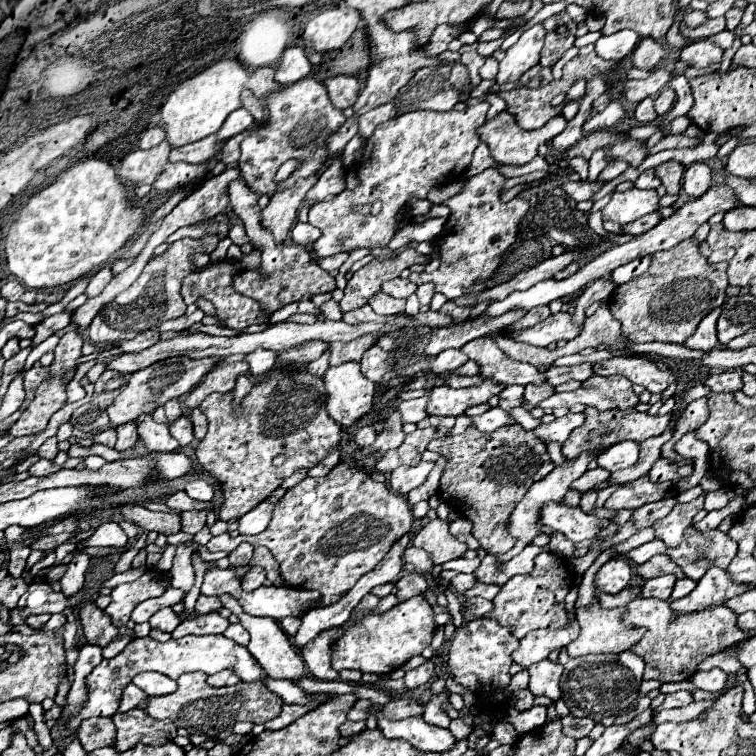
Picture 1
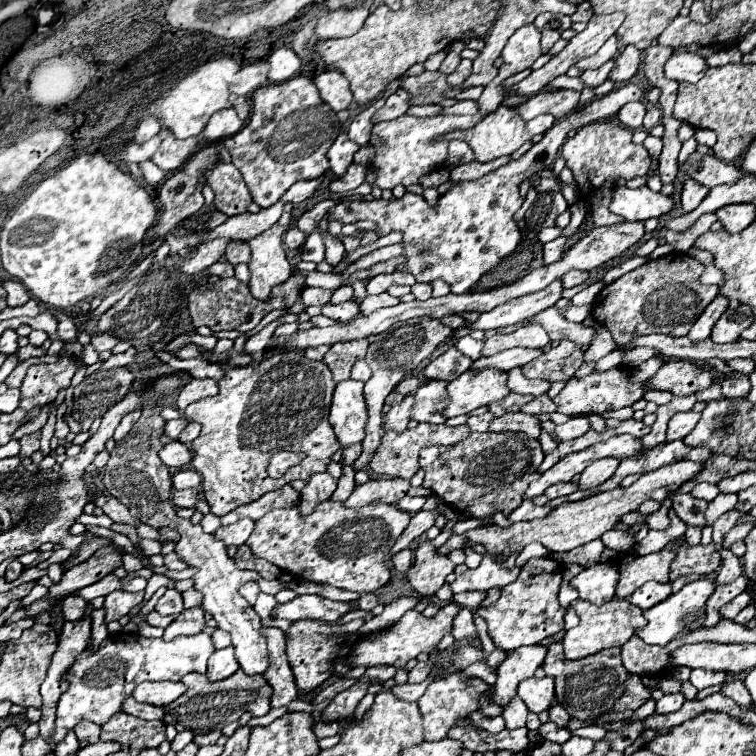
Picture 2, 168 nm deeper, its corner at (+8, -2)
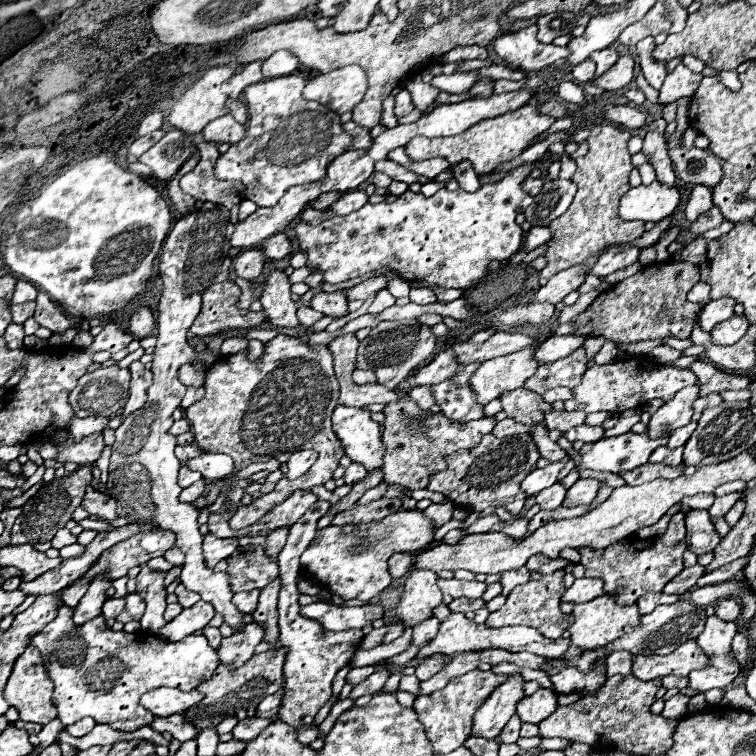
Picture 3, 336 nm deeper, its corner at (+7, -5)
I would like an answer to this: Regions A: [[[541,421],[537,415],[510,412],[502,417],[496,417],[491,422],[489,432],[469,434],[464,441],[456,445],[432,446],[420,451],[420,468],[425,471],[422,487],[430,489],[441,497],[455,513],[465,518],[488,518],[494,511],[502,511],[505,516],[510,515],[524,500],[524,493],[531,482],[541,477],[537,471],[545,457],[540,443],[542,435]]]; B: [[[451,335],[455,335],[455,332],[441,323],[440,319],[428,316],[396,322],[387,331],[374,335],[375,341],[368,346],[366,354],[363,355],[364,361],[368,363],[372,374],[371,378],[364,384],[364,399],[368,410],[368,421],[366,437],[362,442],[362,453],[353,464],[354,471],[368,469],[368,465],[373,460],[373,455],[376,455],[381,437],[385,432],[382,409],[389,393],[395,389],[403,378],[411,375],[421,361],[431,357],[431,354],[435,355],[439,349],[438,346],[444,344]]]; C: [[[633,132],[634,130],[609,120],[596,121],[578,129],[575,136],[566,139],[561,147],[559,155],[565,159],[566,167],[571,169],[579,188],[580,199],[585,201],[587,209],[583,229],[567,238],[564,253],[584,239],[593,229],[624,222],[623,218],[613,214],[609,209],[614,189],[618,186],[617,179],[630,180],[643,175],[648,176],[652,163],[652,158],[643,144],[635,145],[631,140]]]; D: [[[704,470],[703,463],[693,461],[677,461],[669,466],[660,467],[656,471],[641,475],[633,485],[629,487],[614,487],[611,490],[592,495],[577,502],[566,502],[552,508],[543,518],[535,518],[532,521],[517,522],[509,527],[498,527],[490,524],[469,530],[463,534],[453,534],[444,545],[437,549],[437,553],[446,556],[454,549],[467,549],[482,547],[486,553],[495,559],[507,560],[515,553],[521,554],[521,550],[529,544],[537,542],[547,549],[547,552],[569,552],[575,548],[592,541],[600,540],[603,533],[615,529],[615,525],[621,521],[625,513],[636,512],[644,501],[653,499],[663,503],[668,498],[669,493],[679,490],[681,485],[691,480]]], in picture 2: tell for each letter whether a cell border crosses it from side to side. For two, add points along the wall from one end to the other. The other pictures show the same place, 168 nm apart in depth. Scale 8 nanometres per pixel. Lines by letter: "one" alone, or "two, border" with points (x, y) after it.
A: two, border (489, 432), (522, 431), (528, 436), (539, 440)
B: one
C: one
D: one

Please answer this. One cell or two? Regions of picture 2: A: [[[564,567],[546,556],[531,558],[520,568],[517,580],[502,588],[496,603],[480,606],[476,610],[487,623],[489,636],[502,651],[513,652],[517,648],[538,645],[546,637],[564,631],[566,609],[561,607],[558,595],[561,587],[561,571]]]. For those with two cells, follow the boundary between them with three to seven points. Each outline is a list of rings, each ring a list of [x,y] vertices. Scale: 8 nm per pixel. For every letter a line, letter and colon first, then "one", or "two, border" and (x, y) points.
A: one

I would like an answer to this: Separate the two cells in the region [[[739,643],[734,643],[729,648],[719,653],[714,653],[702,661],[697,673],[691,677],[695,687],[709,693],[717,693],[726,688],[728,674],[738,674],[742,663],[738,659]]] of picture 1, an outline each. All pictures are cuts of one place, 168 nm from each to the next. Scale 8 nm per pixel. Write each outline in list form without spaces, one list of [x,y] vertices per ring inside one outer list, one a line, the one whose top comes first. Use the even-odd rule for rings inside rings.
[[[734,643],[724,651],[707,657],[705,661],[700,663],[699,669],[711,670],[713,668],[719,668],[725,674],[738,674],[738,671],[742,668],[742,663],[738,659],[738,651],[740,650],[738,644]]]
[[[713,668],[711,670],[699,669],[697,673],[691,677],[691,681],[695,687],[703,691],[717,693],[727,687],[725,683],[727,677],[728,674],[725,674],[725,672],[719,668]]]

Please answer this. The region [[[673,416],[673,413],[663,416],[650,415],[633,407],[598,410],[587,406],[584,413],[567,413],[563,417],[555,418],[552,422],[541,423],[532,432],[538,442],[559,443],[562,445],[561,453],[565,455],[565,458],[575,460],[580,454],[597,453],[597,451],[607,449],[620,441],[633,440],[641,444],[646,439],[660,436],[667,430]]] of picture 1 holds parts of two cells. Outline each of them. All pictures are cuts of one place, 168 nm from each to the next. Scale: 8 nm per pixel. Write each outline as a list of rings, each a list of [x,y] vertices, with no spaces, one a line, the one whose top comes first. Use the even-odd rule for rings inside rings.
[[[588,406],[584,415],[585,422],[573,429],[567,441],[561,446],[561,453],[565,455],[567,460],[575,460],[584,453],[597,453],[597,451],[607,449],[620,441],[633,440],[641,444],[646,439],[662,435],[674,416],[673,413],[667,413],[663,416],[650,415],[633,407],[598,410]]]
[[[567,413],[563,417],[555,418],[549,423],[541,423],[538,427],[533,429],[534,438],[538,442],[549,444],[549,442],[556,442],[563,446],[567,441],[571,431],[576,427],[581,426],[585,422],[584,413]]]

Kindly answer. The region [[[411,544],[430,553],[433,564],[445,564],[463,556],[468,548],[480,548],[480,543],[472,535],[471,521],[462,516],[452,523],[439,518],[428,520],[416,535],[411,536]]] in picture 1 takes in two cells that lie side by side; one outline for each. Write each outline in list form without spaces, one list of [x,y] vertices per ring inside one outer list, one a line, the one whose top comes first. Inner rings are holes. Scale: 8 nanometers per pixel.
[[[459,516],[458,519],[450,523],[450,533],[457,537],[462,543],[467,544],[467,548],[478,550],[480,543],[475,540],[472,535],[472,524],[469,519]]]
[[[439,518],[428,520],[416,535],[411,536],[411,544],[430,553],[433,564],[445,564],[446,561],[463,556],[468,549],[466,543],[450,533],[449,521]]]

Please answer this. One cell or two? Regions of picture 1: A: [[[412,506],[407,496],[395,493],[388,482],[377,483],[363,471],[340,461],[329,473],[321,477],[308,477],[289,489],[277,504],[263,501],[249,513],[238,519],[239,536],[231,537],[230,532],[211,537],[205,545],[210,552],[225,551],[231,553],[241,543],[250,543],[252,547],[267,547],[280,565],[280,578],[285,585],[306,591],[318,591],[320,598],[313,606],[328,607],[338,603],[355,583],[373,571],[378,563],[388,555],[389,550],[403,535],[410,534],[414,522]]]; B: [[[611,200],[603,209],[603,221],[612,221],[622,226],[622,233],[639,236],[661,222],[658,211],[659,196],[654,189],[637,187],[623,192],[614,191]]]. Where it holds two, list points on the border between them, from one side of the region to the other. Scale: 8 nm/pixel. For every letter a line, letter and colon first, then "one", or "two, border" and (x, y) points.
A: two, border (276, 504), (268, 524), (260, 532), (240, 534)
B: two, border (657, 211), (654, 210), (643, 214), (622, 226)

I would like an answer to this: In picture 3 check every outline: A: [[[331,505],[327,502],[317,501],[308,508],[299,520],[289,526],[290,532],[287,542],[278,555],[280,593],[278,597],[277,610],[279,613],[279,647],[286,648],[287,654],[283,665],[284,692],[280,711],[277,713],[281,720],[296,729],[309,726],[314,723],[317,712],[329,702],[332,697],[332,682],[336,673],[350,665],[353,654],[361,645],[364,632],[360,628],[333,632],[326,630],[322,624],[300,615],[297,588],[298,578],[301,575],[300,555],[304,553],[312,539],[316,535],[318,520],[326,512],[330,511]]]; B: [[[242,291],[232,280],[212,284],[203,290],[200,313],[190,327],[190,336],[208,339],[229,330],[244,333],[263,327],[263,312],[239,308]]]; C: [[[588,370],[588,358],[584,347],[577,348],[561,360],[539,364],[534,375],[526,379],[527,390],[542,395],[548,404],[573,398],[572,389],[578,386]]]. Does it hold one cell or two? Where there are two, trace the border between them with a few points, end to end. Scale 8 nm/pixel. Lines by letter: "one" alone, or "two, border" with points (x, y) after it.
A: one
B: one
C: two, border (571, 389), (564, 386), (551, 387), (543, 395)

